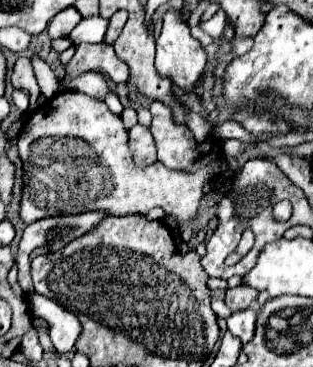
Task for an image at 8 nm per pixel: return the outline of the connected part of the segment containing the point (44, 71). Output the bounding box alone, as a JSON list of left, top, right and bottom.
[33,57,59,99]

